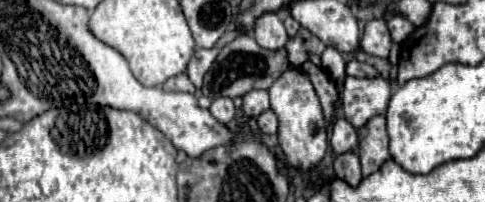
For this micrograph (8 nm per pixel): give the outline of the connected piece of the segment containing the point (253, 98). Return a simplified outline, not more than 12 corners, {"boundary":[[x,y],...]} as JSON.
{"boundary":[[251,90],[243,96],[243,112],[257,118],[269,110],[267,90]]}

